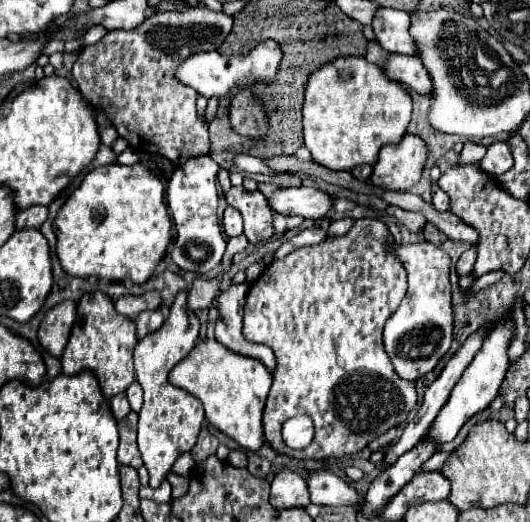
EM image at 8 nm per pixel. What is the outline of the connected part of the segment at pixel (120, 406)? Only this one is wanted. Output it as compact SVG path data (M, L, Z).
M120 393L120 395L112 397L112 399L110 399L110 409L112 409L112 413L114 413L114 417L116 417L118 421L124 419L124 417L130 413L130 405L128 405L126 395Z

